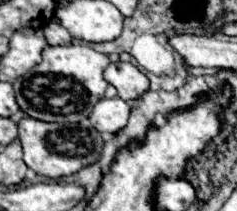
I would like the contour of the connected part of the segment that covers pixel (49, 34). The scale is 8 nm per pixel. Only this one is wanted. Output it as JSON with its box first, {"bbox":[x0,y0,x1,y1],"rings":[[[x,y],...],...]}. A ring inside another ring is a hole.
{"bbox":[43,21,73,45],"rings":[[[49,21],[43,27],[43,31],[45,31],[45,37],[47,37],[49,45],[69,45],[73,41],[73,37],[69,35],[69,31],[65,27],[53,23],[53,21]]]}

